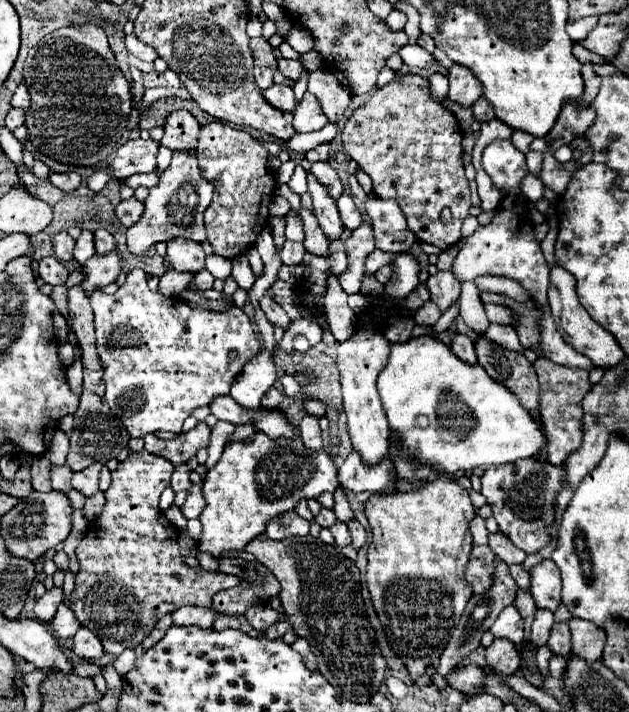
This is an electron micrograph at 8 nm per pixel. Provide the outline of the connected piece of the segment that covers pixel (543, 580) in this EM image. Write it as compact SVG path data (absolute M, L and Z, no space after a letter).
M550 559L538 563L536 569L532 567L532 571L530 571L530 579L532 579L530 593L534 597L536 607L550 609L554 613L560 605L560 589L562 589L560 571L558 571L556 563Z

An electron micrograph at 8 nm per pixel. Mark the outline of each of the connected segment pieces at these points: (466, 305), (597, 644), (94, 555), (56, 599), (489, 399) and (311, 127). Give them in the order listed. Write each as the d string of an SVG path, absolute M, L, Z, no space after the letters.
M474 281L470 283L462 283L462 295L460 295L460 317L464 319L464 323L474 329L476 333L484 335L484 331L488 329L490 321L484 313L484 305L478 297L478 287L474 285Z
M570 619L568 625L572 631L572 655L588 663L602 659L606 633L602 629L596 629L594 623L584 619Z
M132 451L118 467L112 471L112 483L106 491L106 505L98 519L90 521L90 527L76 547L76 557L80 571L76 573L76 585L70 595L70 609L82 627L90 629L100 637L104 651L110 655L120 655L124 649L138 647L144 637L150 635L154 625L168 613L180 609L180 605L212 607L214 593L222 589L236 587L238 577L226 573L210 573L204 569L190 569L178 551L178 527L174 527L158 509L158 501L166 487L170 485L173 465L168 465L164 457L150 455L148 451Z
M58 587L46 591L46 593L36 601L36 605L34 605L34 615L36 615L36 619L38 619L40 623L50 623L52 617L56 615L58 605L62 603L62 597L64 597L64 595L62 595L62 589L58 589Z
M428 335L392 345L388 365L378 377L378 393L388 415L390 429L400 435L402 453L412 455L422 463L438 465L450 475L458 469L488 469L490 465L504 465L524 457L534 457L546 441L542 425L536 425L536 421L508 389L492 381L480 365L466 365L454 357L450 347Z
M306 93L302 103L296 107L294 111L294 129L296 133L310 133L310 131L318 131L328 123L326 115L322 113L320 103L316 101L314 95Z

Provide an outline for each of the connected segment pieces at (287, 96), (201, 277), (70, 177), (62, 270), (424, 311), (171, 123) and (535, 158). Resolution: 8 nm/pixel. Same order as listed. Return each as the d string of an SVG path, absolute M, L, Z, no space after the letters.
M272 85L264 91L264 99L280 109L280 111L292 111L294 109L294 91L288 85Z
M202 269L200 273L194 275L194 285L200 289L200 291L206 291L206 289L212 289L212 283L214 283L214 277L208 269Z
M48 173L48 181L54 185L54 187L58 187L58 189L62 189L62 191L74 191L74 189L78 189L80 187L80 175L78 173Z
M44 257L38 261L38 277L48 285L64 285L68 279L66 267L56 257Z
M426 301L424 307L414 315L414 321L416 325L434 325L438 319L440 319L440 311L438 307L432 303L432 301Z
M176 111L166 117L164 137L160 145L168 149L196 149L200 125L188 111Z
M530 151L530 153L526 155L526 163L528 163L528 171L534 173L534 175L538 175L538 171L540 171L540 167L542 167L542 153Z

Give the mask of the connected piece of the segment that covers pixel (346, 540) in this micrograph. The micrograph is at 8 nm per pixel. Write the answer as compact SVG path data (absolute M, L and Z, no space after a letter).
M334 523L332 527L330 527L330 533L334 535L334 539L336 539L336 545L338 547L344 547L344 545L350 545L350 531L348 531L348 525L346 523Z

